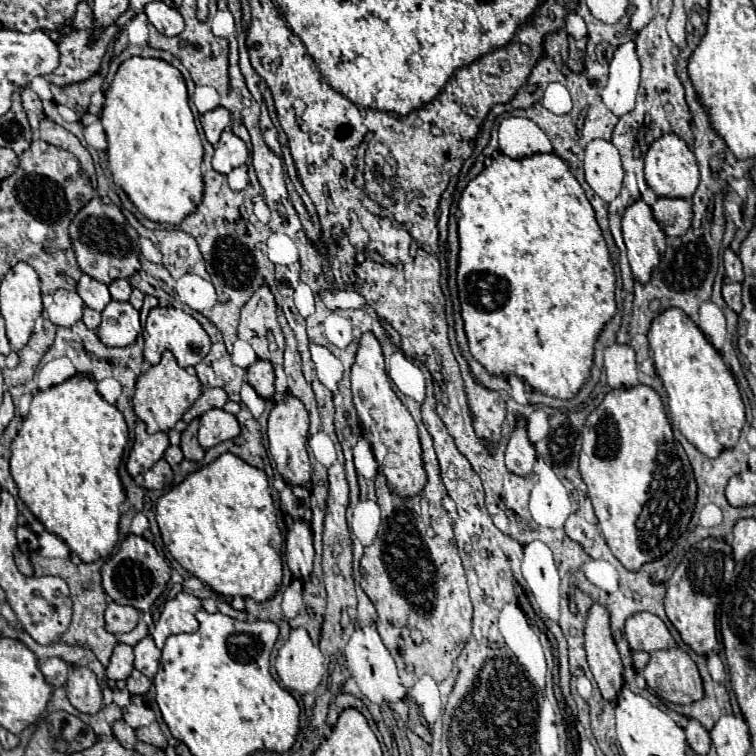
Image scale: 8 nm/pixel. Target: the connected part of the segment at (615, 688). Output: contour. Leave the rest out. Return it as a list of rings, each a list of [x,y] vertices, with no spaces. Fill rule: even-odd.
[[[592,605],[586,621],[586,655],[598,689],[608,703],[616,703],[620,687],[624,687],[622,661],[610,633],[610,615],[602,605]]]

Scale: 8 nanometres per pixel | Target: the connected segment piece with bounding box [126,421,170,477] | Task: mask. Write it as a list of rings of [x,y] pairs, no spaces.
[[[136,421],[136,431],[134,431],[134,445],[128,457],[128,473],[132,477],[148,471],[156,461],[164,457],[164,451],[168,449],[168,435],[166,433],[154,433],[150,435],[146,431],[146,425],[142,421]]]

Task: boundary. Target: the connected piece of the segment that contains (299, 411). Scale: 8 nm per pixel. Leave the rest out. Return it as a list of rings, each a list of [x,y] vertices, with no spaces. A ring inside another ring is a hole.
[[[288,395],[288,399],[284,403],[274,405],[274,409],[270,413],[270,419],[268,419],[270,453],[274,457],[274,463],[276,463],[276,469],[278,469],[280,477],[288,485],[304,487],[312,479],[312,467],[310,467],[308,451],[306,451],[306,435],[308,435],[308,413],[306,413],[300,399]]]

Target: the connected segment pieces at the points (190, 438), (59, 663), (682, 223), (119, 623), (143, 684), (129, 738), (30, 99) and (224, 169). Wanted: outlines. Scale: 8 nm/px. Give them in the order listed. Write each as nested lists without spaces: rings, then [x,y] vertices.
[[[194,419],[188,427],[186,427],[186,431],[182,433],[182,443],[180,443],[180,449],[182,449],[182,453],[184,453],[184,459],[188,459],[188,461],[202,461],[204,459],[204,449],[200,447],[200,443],[198,443],[198,419]]]
[[[52,657],[52,659],[46,659],[46,661],[40,661],[38,663],[44,679],[48,679],[48,683],[52,687],[62,687],[68,679],[68,671],[70,671],[70,665],[58,657]]]
[[[660,197],[652,205],[652,215],[666,235],[680,237],[692,225],[692,199]]]
[[[114,601],[108,603],[106,607],[106,629],[114,635],[128,633],[136,627],[138,623],[138,611],[128,605],[118,605]]]
[[[136,669],[132,671],[132,675],[128,677],[126,683],[128,683],[128,691],[134,693],[134,695],[144,695],[150,689],[150,685],[152,685],[150,679],[146,675],[142,675],[140,671],[136,671]]]
[[[116,721],[114,723],[114,737],[120,741],[120,745],[122,747],[126,747],[126,749],[134,749],[134,745],[136,745],[136,733],[134,733],[134,729],[126,723],[126,721]]]
[[[30,87],[22,89],[22,105],[24,105],[24,111],[26,111],[26,115],[28,115],[32,133],[36,133],[40,119],[44,119],[44,111],[42,111],[42,101],[40,101],[40,97],[38,97]]]
[[[228,127],[218,145],[216,145],[216,151],[214,151],[214,159],[212,159],[212,167],[222,173],[222,175],[228,175],[232,169],[240,167],[242,163],[246,163],[248,159],[248,149],[244,145],[244,141],[240,137],[236,137],[232,133],[232,129]]]

